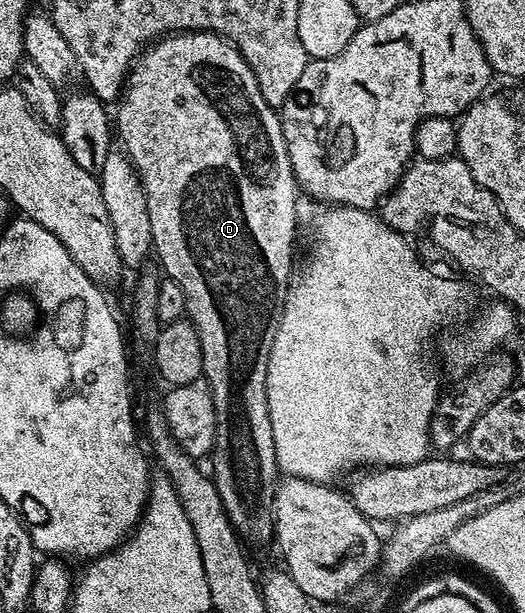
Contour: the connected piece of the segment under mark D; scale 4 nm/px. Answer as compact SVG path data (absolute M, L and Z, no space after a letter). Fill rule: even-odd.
M177 32L168 34L144 47L131 66L121 93L121 99L113 112L113 128L122 151L126 152L135 172L139 175L139 184L149 206L149 226L153 226L153 252L163 263L162 271L166 279L177 282L185 294L185 316L197 330L197 338L201 342L201 358L203 359L202 379L206 380L215 411L215 447L209 457L210 475L217 486L217 494L221 494L221 506L225 506L225 514L235 527L235 534L244 545L259 544L263 536L270 537L275 527L275 517L271 504L275 501L277 487L277 465L275 447L273 446L273 426L269 422L269 402L267 401L267 367L269 366L269 350L273 346L273 338L277 334L279 314L281 311L281 288L279 280L283 280L291 272L291 255L295 252L295 192L297 185L295 175L289 162L289 154L283 137L283 122L280 113L261 98L261 90L257 86L257 78L253 70L245 62L245 58L223 36L216 32Z

